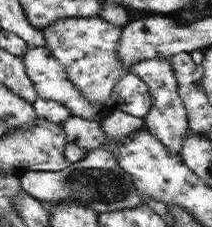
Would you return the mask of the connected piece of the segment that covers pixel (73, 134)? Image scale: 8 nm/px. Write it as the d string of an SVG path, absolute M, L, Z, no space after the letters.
M71 115L62 123L68 144L78 144L81 148L92 152L98 146L104 146L108 142L101 129L101 123L95 120L86 120L80 116Z

